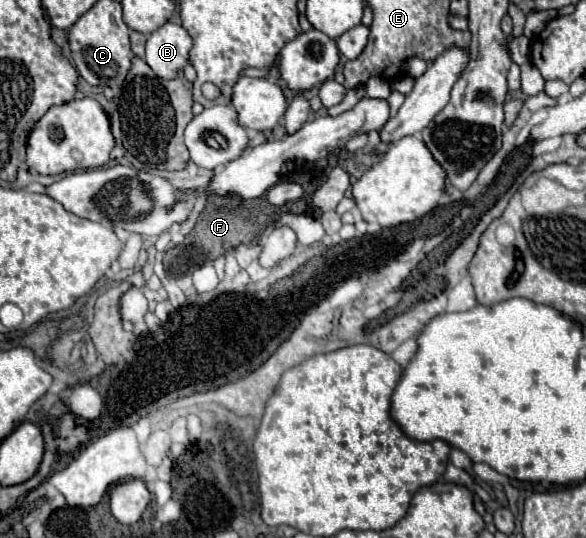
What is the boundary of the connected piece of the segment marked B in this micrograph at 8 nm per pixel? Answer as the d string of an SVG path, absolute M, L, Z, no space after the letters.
M165 23L153 31L145 45L145 63L161 79L175 79L189 63L189 49L193 41L189 33L175 23Z

